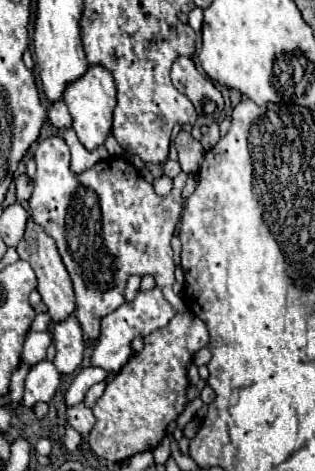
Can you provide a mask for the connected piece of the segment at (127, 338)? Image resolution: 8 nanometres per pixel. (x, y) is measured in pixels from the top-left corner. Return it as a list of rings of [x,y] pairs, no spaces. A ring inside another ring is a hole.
[[[153,287],[151,291],[139,291],[133,301],[125,301],[121,307],[117,307],[113,313],[109,313],[107,317],[101,319],[101,333],[99,333],[97,345],[93,347],[93,353],[91,353],[91,367],[119,371],[129,361],[131,341],[135,337],[147,337],[151,331],[165,327],[175,313],[177,311],[163,297],[159,287]]]

